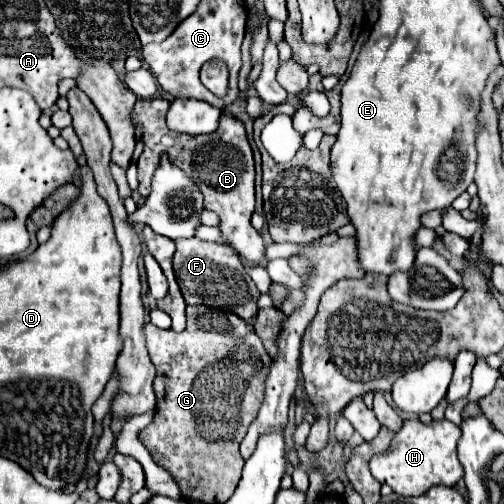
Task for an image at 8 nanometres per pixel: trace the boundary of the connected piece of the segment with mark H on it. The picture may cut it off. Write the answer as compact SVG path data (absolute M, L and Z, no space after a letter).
M406 420L400 432L394 434L390 448L382 454L372 456L370 472L380 484L388 484L400 496L422 496L436 484L456 486L456 482L464 474L462 464L456 456L458 440L460 428L450 420L434 420L430 426L422 424L420 420Z

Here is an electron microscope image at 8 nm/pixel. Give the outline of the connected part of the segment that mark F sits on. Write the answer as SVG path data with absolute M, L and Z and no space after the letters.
M196 238L176 240L174 272L186 304L204 304L210 308L220 308L240 316L242 320L252 320L256 316L256 302L260 298L260 292L248 276L248 270L242 266L242 260L234 248L216 242L202 242Z

